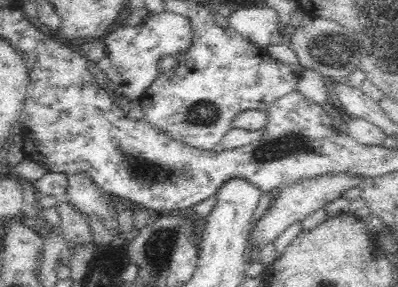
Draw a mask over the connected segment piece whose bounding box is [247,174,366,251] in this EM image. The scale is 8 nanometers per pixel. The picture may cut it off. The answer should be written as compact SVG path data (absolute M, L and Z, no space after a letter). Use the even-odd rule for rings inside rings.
M348 174L323 175L280 187L278 198L269 204L264 215L254 224L253 229L249 232L247 242L250 244L250 248L253 251L255 248L258 250L260 246L271 244L290 224L302 222L303 219L316 212L316 210L322 209L327 203L342 198L343 194L351 188L363 188L364 180L366 178Z

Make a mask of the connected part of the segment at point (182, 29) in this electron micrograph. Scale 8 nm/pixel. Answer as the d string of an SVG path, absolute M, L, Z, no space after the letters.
M164 10L158 14L149 14L140 25L126 24L109 30L102 39L111 64L107 73L110 77L109 89L132 102L138 100L160 74L156 66L162 56L178 56L192 44L193 30L185 16Z

